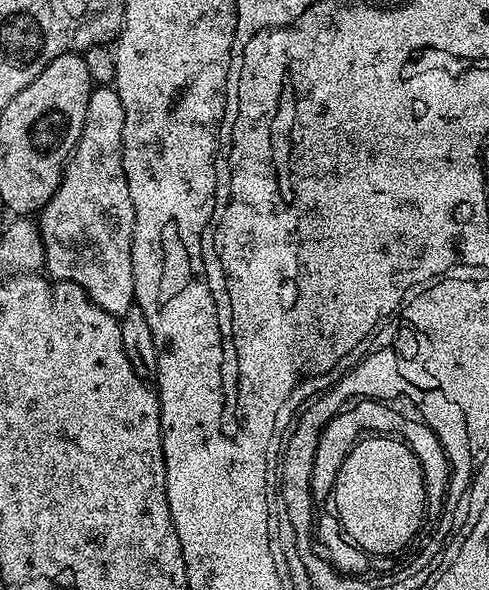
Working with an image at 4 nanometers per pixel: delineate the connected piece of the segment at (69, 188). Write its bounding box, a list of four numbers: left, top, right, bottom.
[38,85,136,315]

